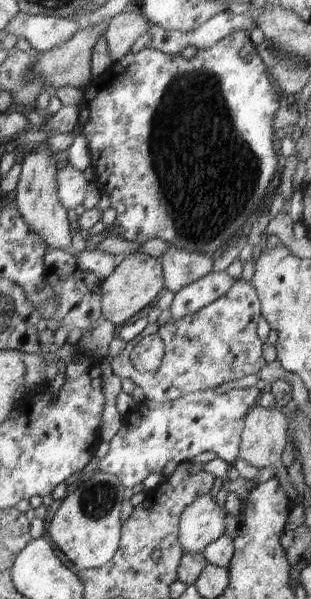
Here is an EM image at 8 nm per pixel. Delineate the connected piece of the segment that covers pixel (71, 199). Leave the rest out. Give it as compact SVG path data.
M71 165L57 171L57 197L67 212L83 204L87 183L83 173Z

